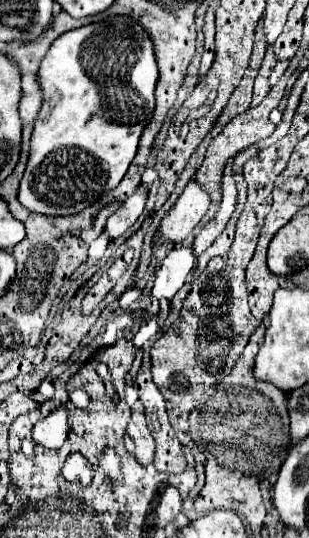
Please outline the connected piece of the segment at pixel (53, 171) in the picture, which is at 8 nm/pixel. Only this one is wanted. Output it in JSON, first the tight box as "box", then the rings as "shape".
{"box":[17,16,157,216],"shape":[[[127,16],[89,24],[53,42],[41,62],[37,82],[43,92],[43,104],[33,124],[29,162],[17,198],[23,208],[35,214],[73,216],[113,190],[135,158],[139,136],[155,110],[153,90],[157,84],[157,62],[153,58],[153,44],[145,30]]]}

